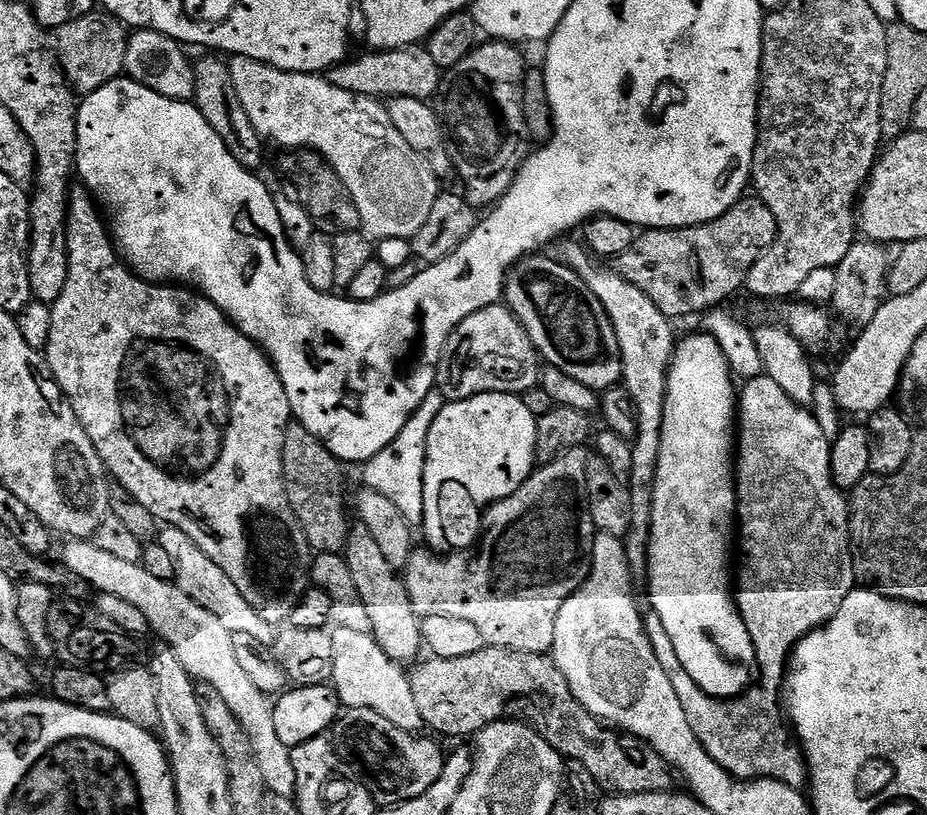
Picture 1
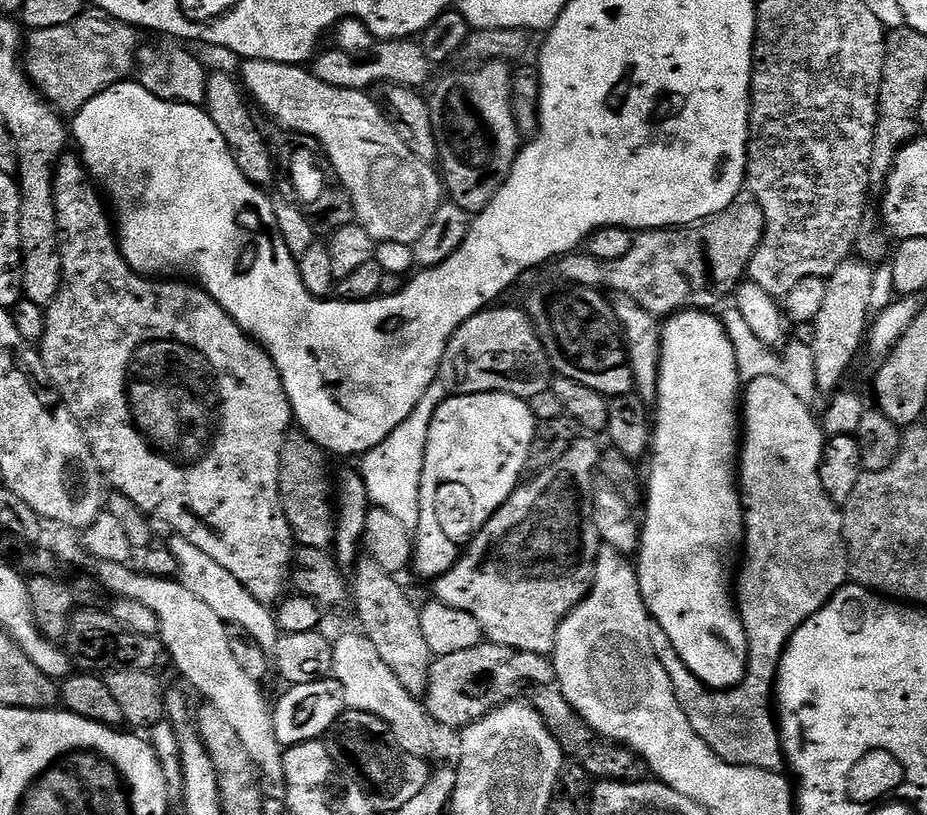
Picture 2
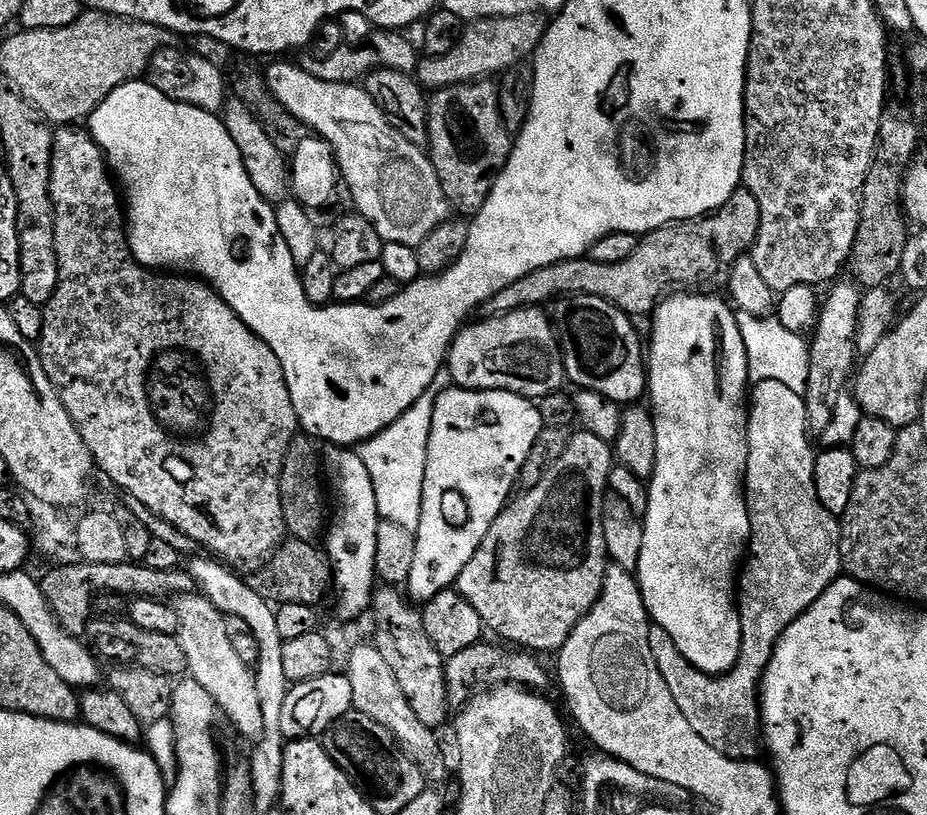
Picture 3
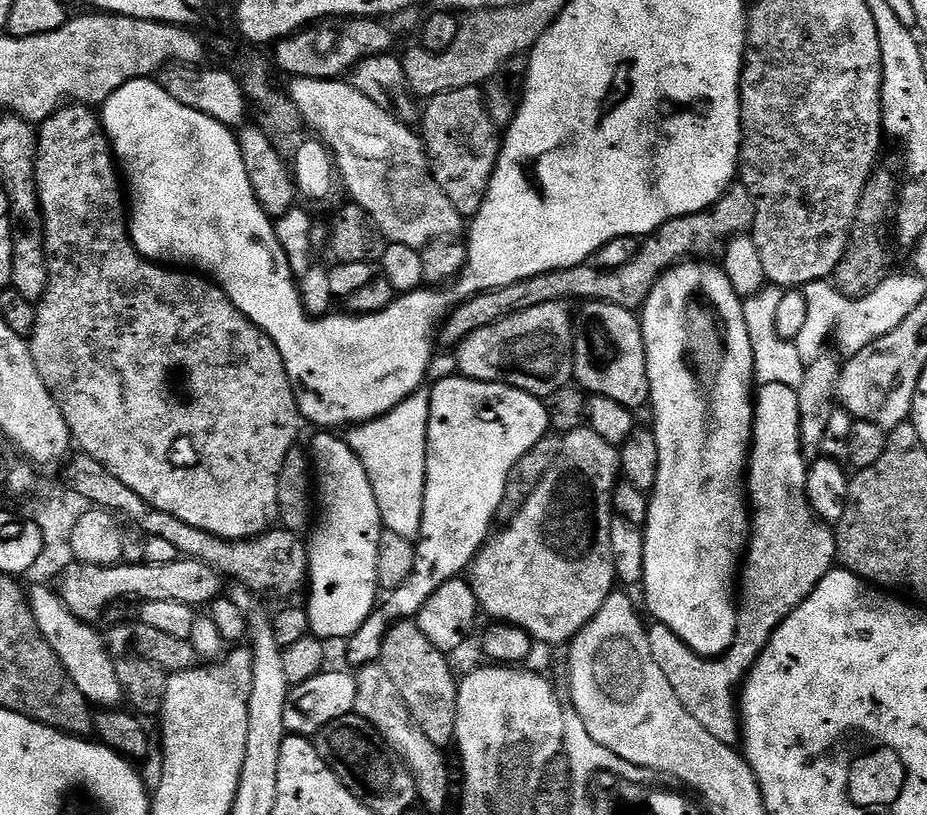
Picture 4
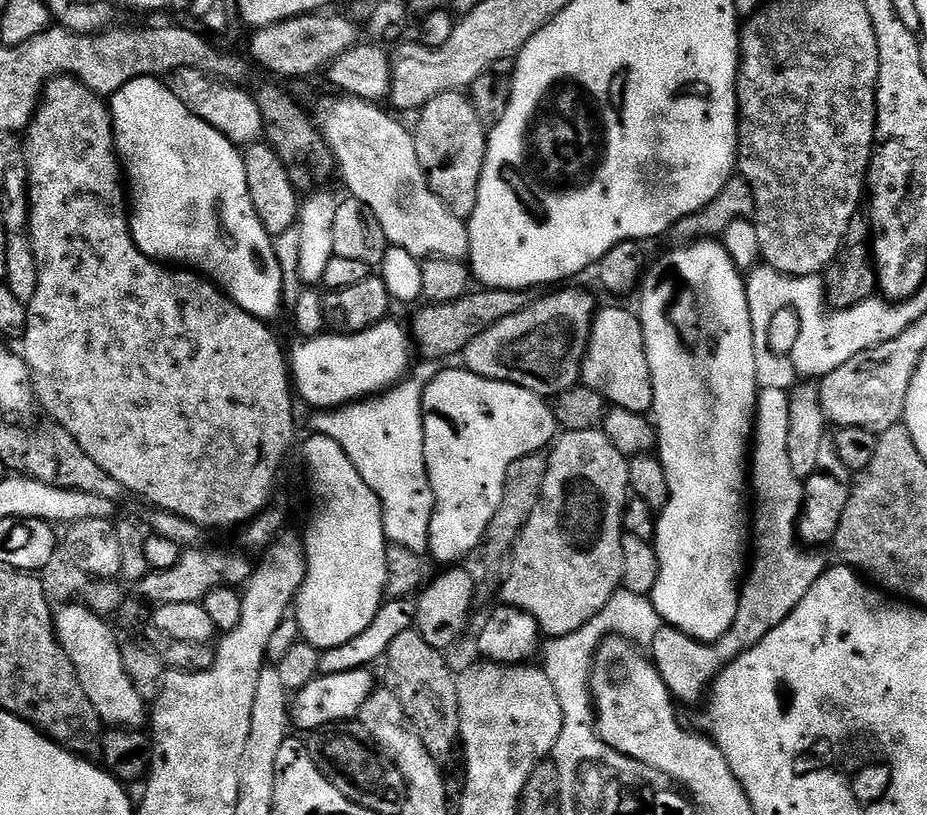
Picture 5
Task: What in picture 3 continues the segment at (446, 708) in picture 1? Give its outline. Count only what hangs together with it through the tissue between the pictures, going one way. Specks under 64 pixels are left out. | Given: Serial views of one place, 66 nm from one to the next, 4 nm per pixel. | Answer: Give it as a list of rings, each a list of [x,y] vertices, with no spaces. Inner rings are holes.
[[[481,642],[462,650],[462,654],[447,657],[444,665],[444,691],[448,693],[448,703],[453,709],[463,709],[481,686],[514,684],[529,690],[544,690],[540,688],[547,686],[548,672],[536,661],[539,659],[531,651],[496,644]]]

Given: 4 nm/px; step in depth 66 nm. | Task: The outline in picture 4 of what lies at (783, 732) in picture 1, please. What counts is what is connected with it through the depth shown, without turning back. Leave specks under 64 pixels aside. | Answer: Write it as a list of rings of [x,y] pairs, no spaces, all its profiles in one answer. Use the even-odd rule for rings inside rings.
[[[759,385],[758,391],[754,396],[754,419],[752,421],[752,446],[750,449],[750,459],[748,462],[748,470],[746,473],[746,496],[750,501],[750,535],[748,538],[748,547],[746,555],[742,561],[742,571],[738,576],[738,607],[736,609],[736,637],[734,642],[728,648],[723,656],[715,657],[716,676],[712,676],[712,672],[707,668],[705,661],[700,658],[690,658],[688,648],[681,640],[676,639],[676,635],[664,624],[653,623],[648,628],[648,641],[650,642],[650,654],[654,654],[654,662],[658,662],[658,666],[662,669],[662,674],[666,674],[666,678],[670,681],[670,686],[674,686],[674,694],[678,694],[678,702],[682,702],[682,706],[686,706],[686,714],[690,714],[690,718],[696,719],[702,726],[702,730],[710,730],[710,734],[714,734],[714,738],[718,738],[718,742],[739,745],[742,740],[742,717],[738,707],[738,689],[743,685],[744,679],[748,677],[749,670],[756,665],[758,658],[762,654],[762,650],[766,650],[766,646],[770,642],[770,638],[774,634],[774,630],[778,630],[780,623],[796,609],[796,607],[804,601],[814,590],[814,586],[818,586],[818,582],[822,582],[822,578],[826,578],[826,574],[831,572],[837,563],[836,558],[836,534],[835,531],[824,521],[820,520],[812,506],[808,501],[808,466],[809,461],[804,458],[804,451],[800,445],[800,407],[798,406],[798,391],[790,386],[784,385]]]

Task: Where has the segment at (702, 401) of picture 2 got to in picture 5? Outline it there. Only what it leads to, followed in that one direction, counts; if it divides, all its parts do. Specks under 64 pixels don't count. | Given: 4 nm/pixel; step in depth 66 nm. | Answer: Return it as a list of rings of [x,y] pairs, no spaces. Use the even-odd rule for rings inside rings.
[[[700,238],[695,242],[676,246],[673,252],[662,256],[649,267],[642,281],[642,291],[639,293],[639,296],[641,295],[640,308],[638,307],[640,324],[644,328],[644,345],[650,362],[650,378],[654,386],[651,415],[654,417],[658,455],[666,470],[666,486],[668,487],[668,504],[665,508],[659,509],[656,518],[654,547],[660,569],[658,570],[658,582],[654,582],[650,599],[658,610],[661,621],[667,627],[682,630],[688,635],[689,641],[701,640],[702,643],[712,646],[715,645],[718,638],[722,638],[728,633],[738,614],[740,586],[746,572],[746,553],[750,548],[750,516],[749,513],[744,513],[744,492],[746,496],[750,488],[750,445],[754,439],[758,395],[755,370],[755,336],[751,326],[750,306],[747,302],[745,273],[734,262],[734,258],[730,258],[730,254],[719,239]]]

